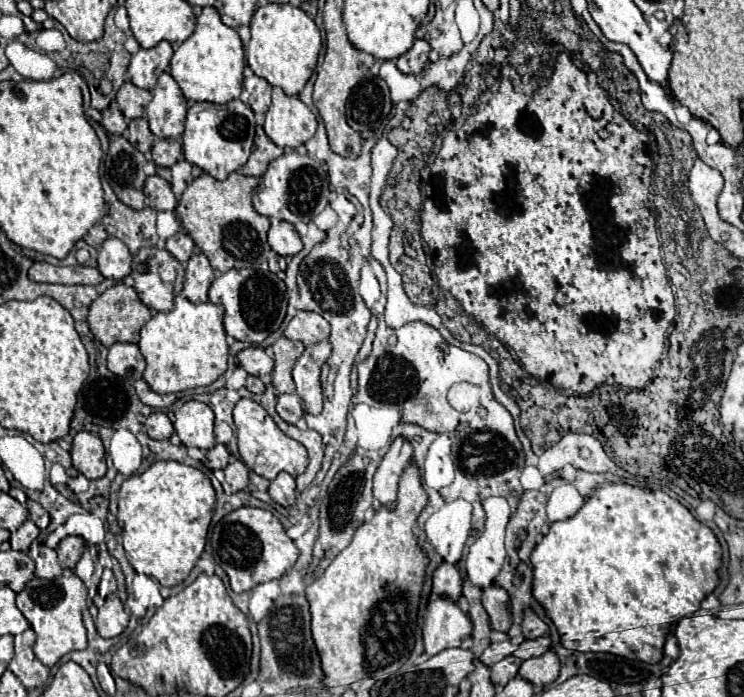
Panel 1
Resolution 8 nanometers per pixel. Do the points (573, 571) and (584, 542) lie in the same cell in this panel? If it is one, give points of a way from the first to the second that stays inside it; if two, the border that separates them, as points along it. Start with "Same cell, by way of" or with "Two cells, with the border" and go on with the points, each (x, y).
Same cell, by way of (564, 563)

